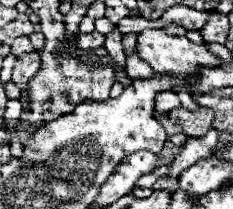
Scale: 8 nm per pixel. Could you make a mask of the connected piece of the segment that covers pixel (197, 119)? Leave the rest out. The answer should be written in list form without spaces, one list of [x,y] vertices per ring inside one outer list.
[[[180,107],[180,109],[172,109],[172,111],[168,113],[168,117],[170,117],[176,125],[180,125],[188,137],[202,137],[202,135],[206,135],[208,127],[212,127],[214,113],[212,113],[210,109],[206,109],[206,107],[202,107],[202,109],[196,111],[196,113],[186,111],[186,109]]]

